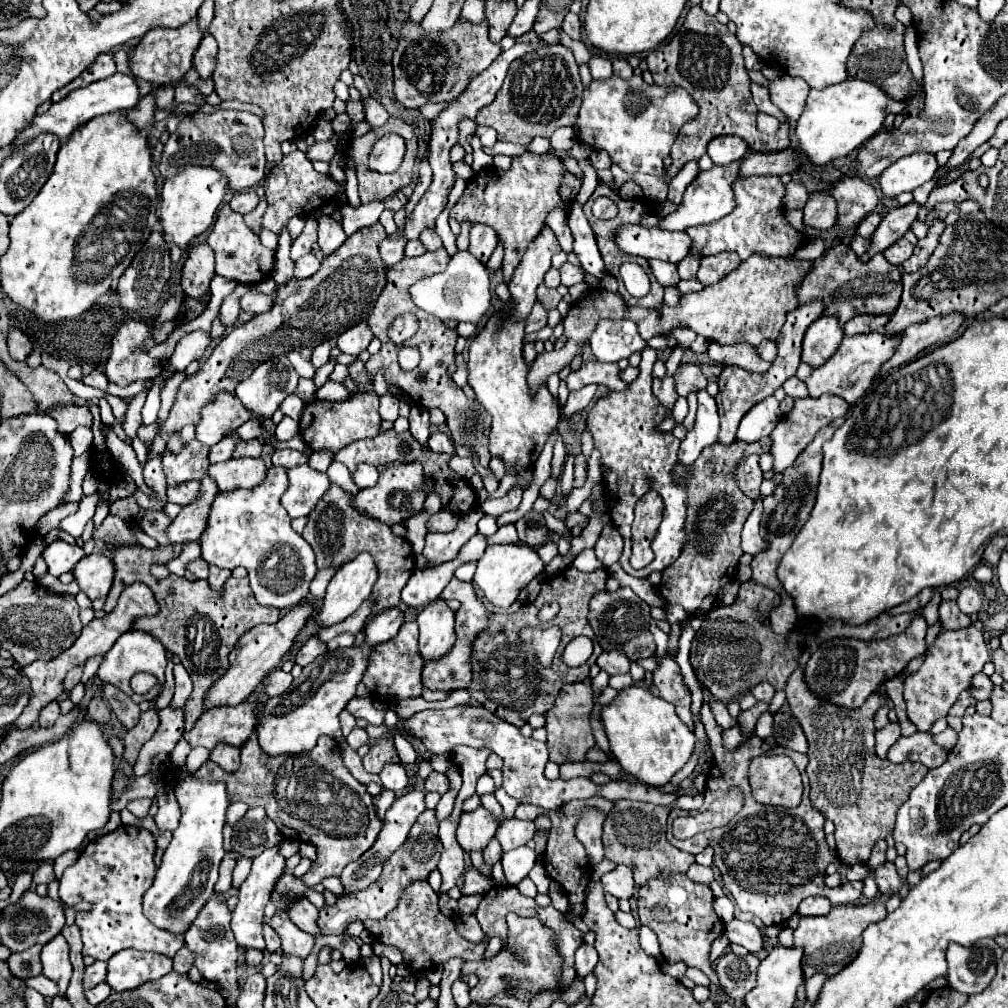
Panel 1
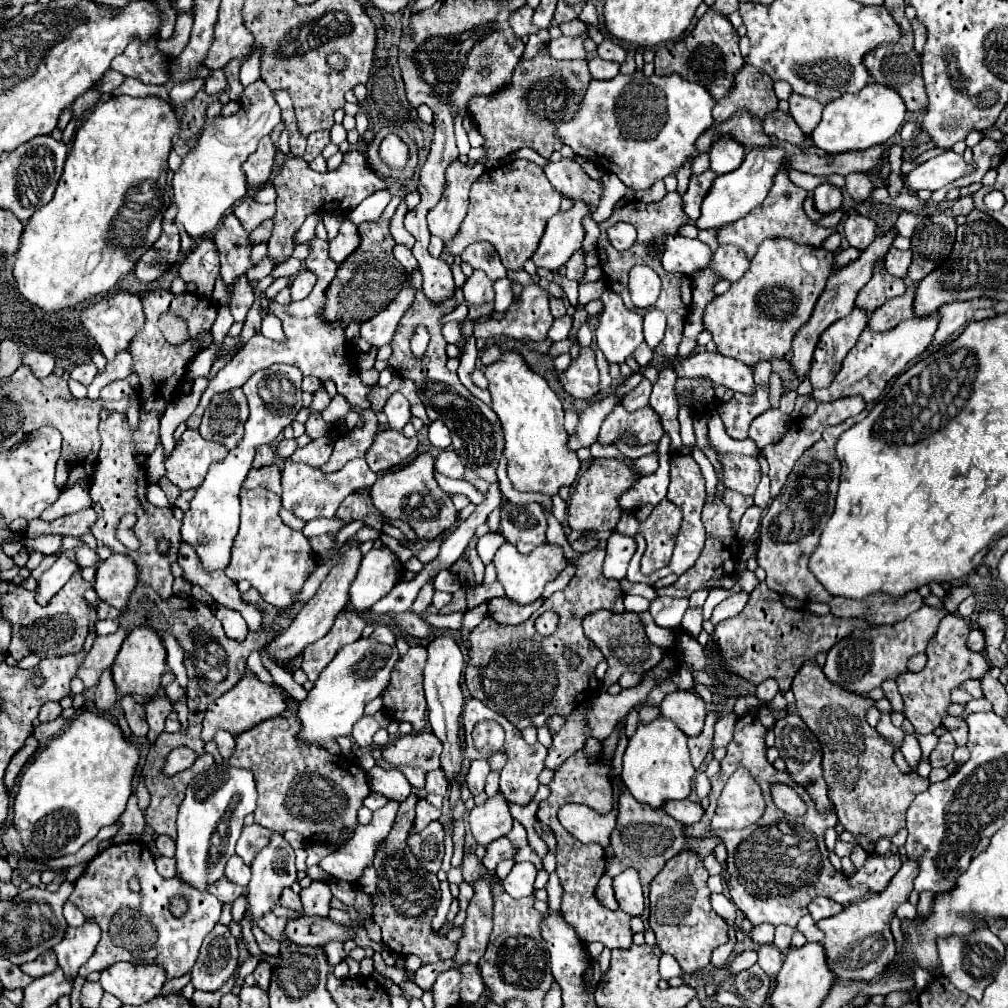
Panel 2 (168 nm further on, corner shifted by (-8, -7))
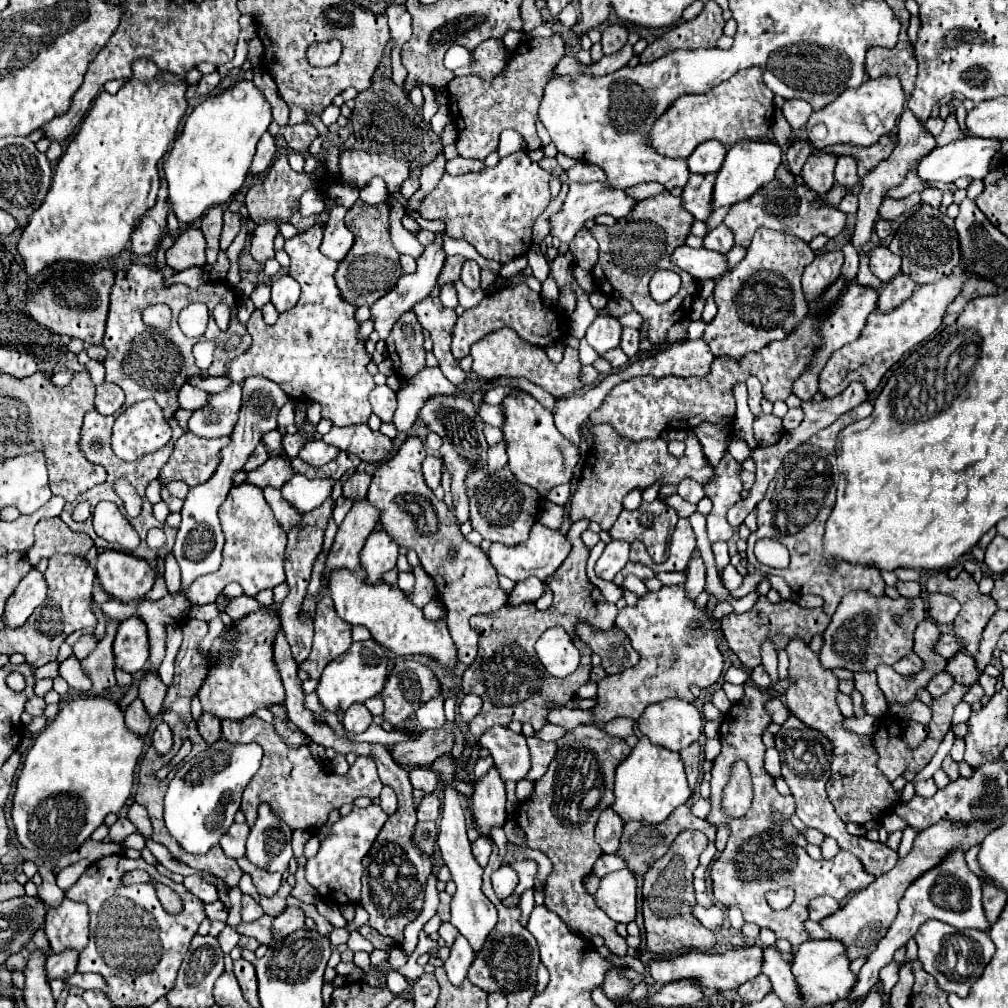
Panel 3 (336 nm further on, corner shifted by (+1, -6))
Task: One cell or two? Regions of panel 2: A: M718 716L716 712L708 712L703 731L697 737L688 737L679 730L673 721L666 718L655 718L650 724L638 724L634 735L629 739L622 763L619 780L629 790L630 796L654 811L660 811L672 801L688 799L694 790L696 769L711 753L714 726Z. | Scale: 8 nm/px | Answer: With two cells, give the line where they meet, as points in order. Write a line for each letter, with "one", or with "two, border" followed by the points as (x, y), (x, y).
A: two, border (688, 737), (689, 757), (692, 765), (696, 768)

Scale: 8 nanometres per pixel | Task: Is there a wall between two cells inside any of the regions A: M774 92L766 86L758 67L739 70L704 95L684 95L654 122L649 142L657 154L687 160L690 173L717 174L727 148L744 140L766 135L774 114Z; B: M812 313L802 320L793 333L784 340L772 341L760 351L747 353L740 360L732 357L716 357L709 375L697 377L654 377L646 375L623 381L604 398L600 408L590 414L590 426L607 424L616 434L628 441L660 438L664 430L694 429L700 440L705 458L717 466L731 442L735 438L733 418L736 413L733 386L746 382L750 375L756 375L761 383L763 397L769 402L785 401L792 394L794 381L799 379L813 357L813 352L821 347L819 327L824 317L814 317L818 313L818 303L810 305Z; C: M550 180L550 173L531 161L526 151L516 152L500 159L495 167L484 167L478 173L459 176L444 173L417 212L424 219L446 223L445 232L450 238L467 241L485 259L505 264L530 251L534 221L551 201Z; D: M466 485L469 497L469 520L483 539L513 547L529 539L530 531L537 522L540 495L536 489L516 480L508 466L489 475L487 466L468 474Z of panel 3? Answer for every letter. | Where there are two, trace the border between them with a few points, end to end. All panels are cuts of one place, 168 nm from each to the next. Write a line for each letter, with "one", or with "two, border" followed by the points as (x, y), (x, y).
A: two, border (727, 147), (719, 140), (705, 140), (687, 159)
B: two, border (732, 418), (729, 417), (715, 422), (703, 421), (693, 428)
C: one
D: one

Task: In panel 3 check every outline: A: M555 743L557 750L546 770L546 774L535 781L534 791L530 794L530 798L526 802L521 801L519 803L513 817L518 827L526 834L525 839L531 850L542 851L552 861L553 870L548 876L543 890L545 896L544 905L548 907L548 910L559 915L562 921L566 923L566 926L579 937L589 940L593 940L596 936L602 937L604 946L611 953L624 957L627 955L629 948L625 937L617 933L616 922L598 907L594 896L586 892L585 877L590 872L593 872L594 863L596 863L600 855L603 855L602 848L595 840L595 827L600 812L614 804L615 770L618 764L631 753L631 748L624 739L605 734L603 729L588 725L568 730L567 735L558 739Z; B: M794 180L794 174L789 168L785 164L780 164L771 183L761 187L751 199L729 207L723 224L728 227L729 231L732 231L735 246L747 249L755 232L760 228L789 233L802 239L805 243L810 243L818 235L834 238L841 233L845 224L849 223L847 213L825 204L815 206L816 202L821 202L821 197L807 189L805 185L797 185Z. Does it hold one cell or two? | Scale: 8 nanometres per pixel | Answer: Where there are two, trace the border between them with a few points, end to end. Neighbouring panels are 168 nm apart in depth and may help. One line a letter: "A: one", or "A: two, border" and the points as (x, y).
A: one
B: one

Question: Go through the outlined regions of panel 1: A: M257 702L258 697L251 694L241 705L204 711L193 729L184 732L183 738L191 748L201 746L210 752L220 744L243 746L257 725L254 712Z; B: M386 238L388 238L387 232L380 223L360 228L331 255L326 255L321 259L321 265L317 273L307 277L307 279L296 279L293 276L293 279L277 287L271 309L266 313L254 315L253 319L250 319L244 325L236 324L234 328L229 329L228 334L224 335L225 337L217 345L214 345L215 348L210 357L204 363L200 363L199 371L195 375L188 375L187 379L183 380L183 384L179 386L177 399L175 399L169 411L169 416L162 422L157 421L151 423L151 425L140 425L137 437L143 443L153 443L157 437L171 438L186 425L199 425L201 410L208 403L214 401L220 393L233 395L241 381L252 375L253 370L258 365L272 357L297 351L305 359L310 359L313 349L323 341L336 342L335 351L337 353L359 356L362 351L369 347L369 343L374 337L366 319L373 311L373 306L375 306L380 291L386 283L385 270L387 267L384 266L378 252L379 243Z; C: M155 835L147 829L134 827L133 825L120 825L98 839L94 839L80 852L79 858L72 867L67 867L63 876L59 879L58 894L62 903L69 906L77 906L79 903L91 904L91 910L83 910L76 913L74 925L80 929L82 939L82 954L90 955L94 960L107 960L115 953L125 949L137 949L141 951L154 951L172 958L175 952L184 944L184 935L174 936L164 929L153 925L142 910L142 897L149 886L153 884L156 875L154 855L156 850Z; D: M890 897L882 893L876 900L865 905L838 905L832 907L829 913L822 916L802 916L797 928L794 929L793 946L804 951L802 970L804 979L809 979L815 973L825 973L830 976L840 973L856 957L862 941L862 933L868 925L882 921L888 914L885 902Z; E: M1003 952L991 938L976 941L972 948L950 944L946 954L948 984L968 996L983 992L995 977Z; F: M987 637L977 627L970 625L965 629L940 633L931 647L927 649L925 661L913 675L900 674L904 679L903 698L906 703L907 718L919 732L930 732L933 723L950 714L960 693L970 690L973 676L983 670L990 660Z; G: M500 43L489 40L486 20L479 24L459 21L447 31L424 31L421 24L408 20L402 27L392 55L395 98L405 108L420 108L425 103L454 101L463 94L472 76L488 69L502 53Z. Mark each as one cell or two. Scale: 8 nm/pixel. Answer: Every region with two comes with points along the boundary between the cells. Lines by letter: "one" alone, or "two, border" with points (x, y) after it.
A: one
B: two, border (365, 322), (361, 321), (347, 328), (336, 341)
C: one
D: one
E: one
F: one
G: one

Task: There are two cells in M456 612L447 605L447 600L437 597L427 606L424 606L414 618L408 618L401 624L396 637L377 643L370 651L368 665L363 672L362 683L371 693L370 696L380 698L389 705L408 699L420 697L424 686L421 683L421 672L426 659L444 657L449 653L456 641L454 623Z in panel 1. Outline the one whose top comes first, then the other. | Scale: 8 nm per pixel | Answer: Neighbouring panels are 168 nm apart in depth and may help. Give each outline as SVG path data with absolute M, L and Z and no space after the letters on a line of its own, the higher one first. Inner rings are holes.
M437 597L427 606L424 606L419 614L414 615L419 628L419 651L424 660L444 657L449 653L456 641L454 623L456 622L456 612L447 605L447 600Z
M408 618L401 624L396 637L377 643L370 651L368 665L363 672L362 683L371 693L370 696L380 698L389 705L408 699L408 697L420 697L424 686L421 683L421 672L424 659L419 651L419 628L415 618Z

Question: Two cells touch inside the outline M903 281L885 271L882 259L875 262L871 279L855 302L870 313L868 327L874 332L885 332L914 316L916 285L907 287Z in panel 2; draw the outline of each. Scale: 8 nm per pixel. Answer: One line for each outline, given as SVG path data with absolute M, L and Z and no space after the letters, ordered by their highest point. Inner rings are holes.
M879 259L873 266L871 279L859 291L855 305L869 313L874 312L875 309L883 306L887 300L905 292L907 286L903 281L902 278L888 274L882 259Z
M916 285L907 287L905 292L870 313L868 327L874 332L885 332L895 328L901 320L914 316Z

